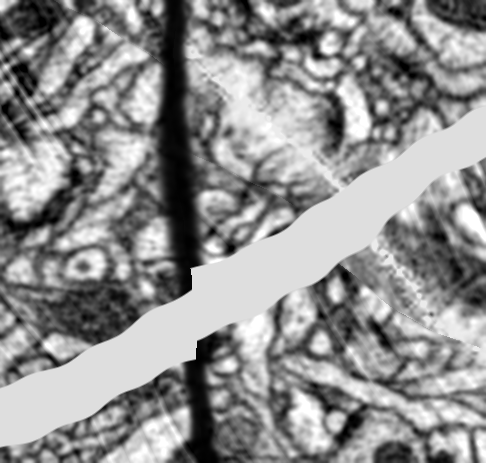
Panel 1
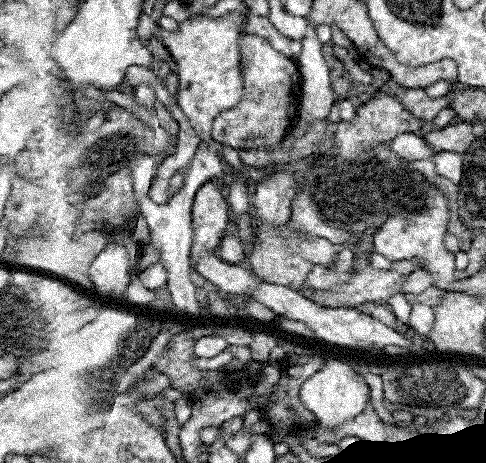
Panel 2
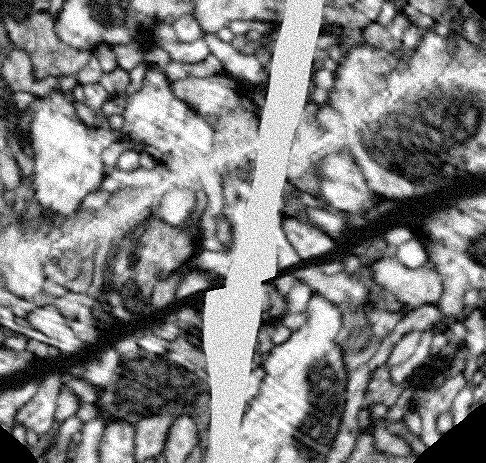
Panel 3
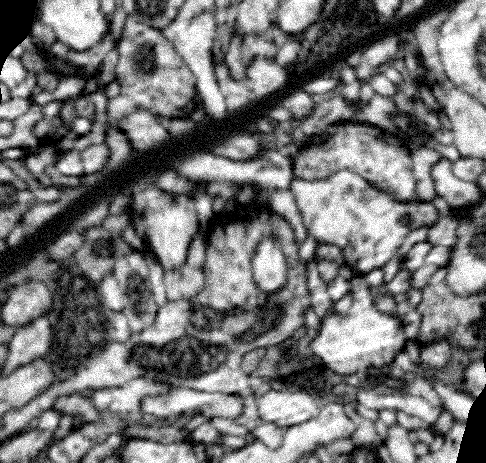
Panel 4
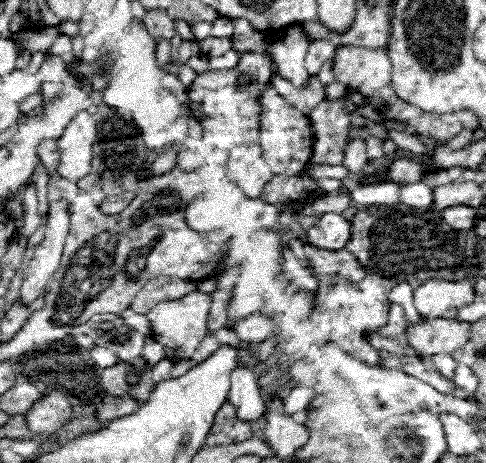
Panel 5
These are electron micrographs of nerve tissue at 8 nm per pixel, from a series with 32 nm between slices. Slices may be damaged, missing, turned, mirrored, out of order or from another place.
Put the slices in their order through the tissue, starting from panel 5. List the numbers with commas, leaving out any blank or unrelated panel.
5, 4, 3, 2, 1

